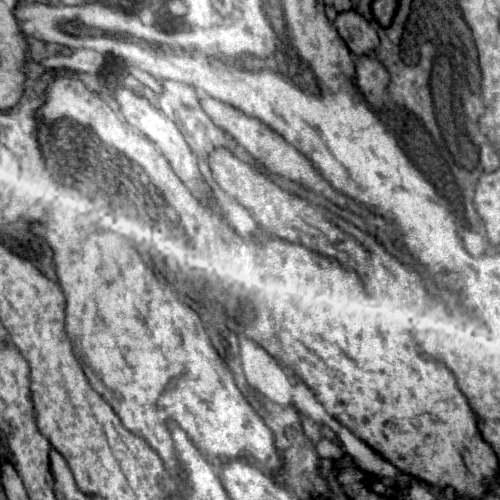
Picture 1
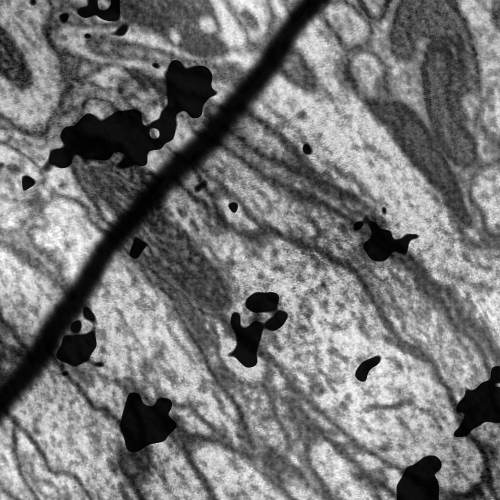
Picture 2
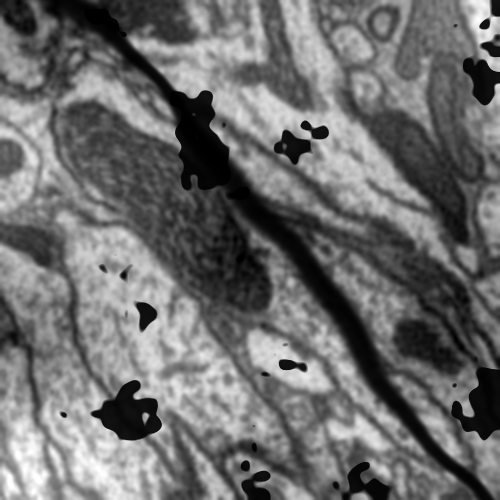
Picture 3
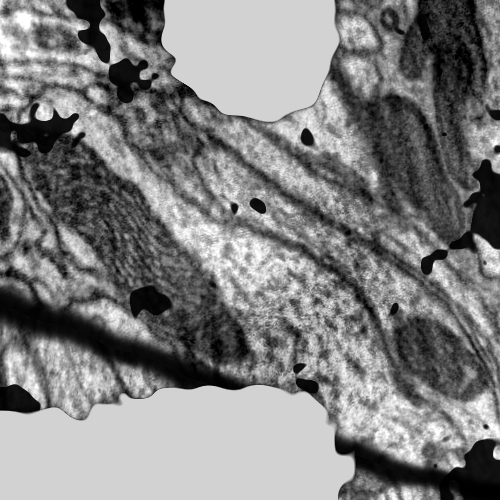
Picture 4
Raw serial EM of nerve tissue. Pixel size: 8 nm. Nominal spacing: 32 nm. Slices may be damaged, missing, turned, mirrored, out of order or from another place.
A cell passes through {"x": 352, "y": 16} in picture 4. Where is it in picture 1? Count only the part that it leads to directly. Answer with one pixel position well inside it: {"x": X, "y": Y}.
{"x": 362, "y": 39}

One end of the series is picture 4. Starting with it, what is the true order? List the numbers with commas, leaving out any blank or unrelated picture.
4, 3, 1, 2

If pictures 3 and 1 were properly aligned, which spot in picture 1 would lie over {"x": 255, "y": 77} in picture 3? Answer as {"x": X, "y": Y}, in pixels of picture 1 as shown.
{"x": 256, "y": 63}

